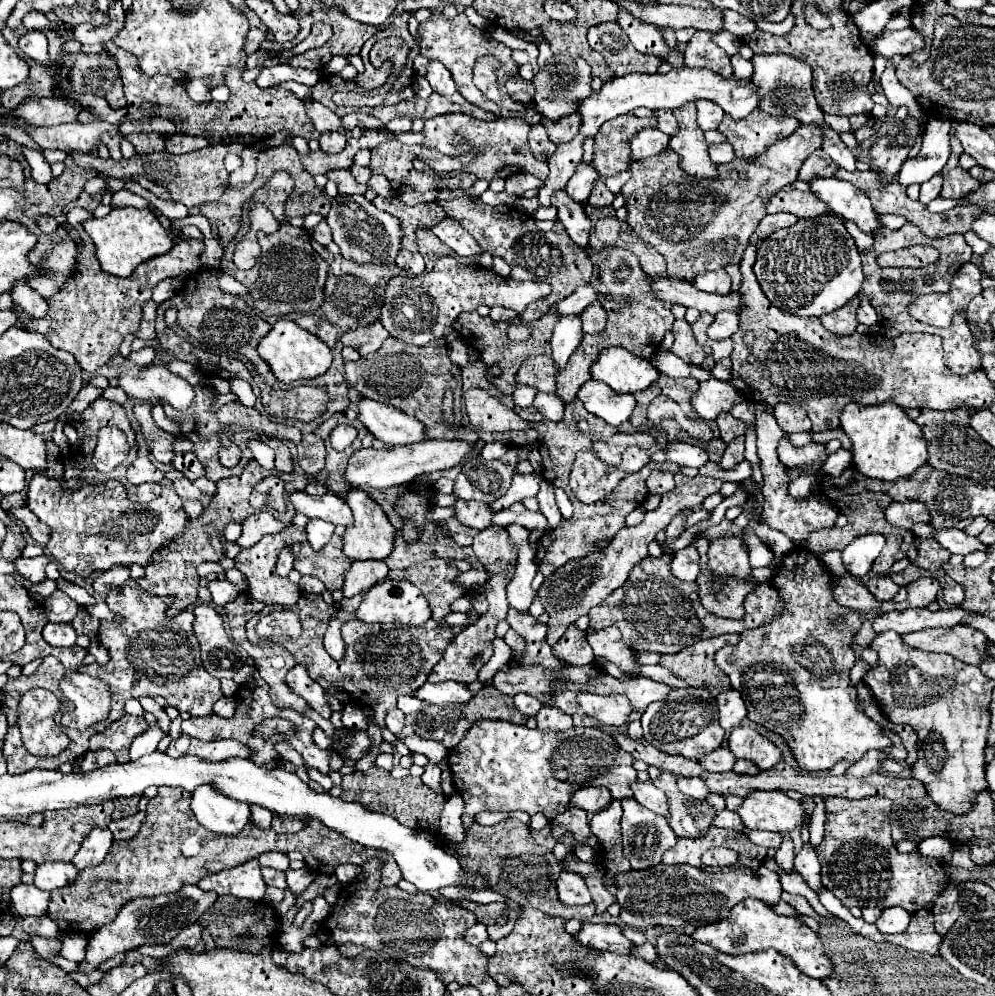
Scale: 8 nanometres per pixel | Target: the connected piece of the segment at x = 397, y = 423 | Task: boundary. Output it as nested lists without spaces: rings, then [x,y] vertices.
[[[373,399],[359,401],[359,419],[379,441],[387,445],[411,445],[427,439],[425,425],[421,425],[421,421]]]

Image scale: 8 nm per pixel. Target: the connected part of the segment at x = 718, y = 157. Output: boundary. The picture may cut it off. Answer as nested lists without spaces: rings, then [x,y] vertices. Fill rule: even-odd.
[[[725,141],[725,143],[709,145],[709,157],[713,163],[719,165],[719,163],[729,163],[735,157],[735,153],[733,153],[733,147]]]

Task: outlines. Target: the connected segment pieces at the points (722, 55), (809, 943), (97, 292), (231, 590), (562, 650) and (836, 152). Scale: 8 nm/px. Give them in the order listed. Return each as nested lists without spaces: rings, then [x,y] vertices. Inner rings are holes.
[[[695,31],[693,39],[687,43],[687,51],[685,51],[685,65],[687,67],[707,67],[715,73],[723,73],[723,77],[731,77],[733,69],[729,63],[729,55],[713,45],[713,37],[715,33],[701,33]]]
[[[745,899],[745,901],[741,901],[741,905],[735,905],[731,909],[729,919],[725,919],[725,921],[717,921],[713,925],[699,927],[693,933],[693,939],[701,941],[701,943],[709,943],[717,951],[729,953],[729,955],[777,949],[777,953],[785,953],[785,957],[789,957],[797,965],[797,969],[801,969],[805,975],[815,977],[815,979],[829,977],[833,971],[831,961],[823,953],[823,945],[821,945],[819,937],[805,923],[797,921],[795,917],[781,917],[781,915],[773,913],[769,905],[765,905],[763,901],[757,901],[757,899]]]
[[[75,207],[67,213],[67,221],[61,223],[61,227],[65,231],[75,229],[81,239],[79,243],[75,243],[77,245],[75,269],[67,277],[67,281],[61,285],[61,289],[53,297],[47,299],[47,305],[49,305],[47,315],[39,319],[29,317],[25,325],[21,327],[43,333],[53,343],[53,347],[73,353],[81,369],[93,373],[119,353],[119,345],[127,333],[135,333],[139,329],[143,305],[151,299],[153,287],[167,277],[179,277],[181,273],[195,271],[201,265],[199,255],[203,251],[203,241],[183,239],[181,243],[173,245],[173,249],[165,255],[153,257],[153,261],[145,261],[145,265],[139,265],[133,271],[133,277],[121,279],[121,277],[113,277],[101,271],[99,261],[95,259],[93,243],[81,227],[81,221],[89,217],[91,213],[83,207]]]
[[[215,579],[209,583],[209,591],[211,591],[211,597],[213,597],[213,603],[215,605],[225,605],[229,601],[233,601],[239,593],[235,589],[235,585],[227,579]]]
[[[575,623],[569,625],[569,629],[565,631],[565,637],[557,641],[557,645],[553,647],[553,653],[559,659],[567,661],[569,665],[589,665],[595,661],[595,655],[589,643],[585,641],[585,633]]]
[[[827,129],[825,131],[825,139],[823,139],[823,151],[843,169],[851,171],[851,169],[857,169],[857,159],[851,155],[851,151],[845,147],[845,143],[841,141],[839,133],[835,133],[833,129]]]

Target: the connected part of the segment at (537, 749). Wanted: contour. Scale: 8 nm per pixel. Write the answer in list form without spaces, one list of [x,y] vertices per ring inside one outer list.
[[[475,721],[465,737],[459,741],[457,749],[449,751],[449,769],[453,773],[455,791],[461,793],[465,801],[463,825],[475,823],[479,811],[525,811],[529,815],[545,815],[553,821],[569,803],[573,791],[589,785],[605,785],[613,799],[631,797],[629,783],[637,779],[637,771],[631,765],[629,753],[625,753],[611,735],[593,727],[571,727],[567,731],[539,731],[525,725],[515,725],[507,721]]]

